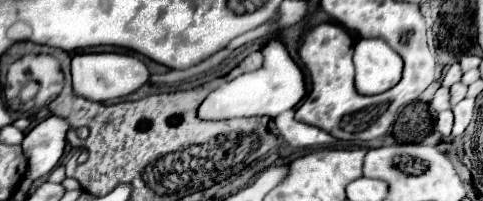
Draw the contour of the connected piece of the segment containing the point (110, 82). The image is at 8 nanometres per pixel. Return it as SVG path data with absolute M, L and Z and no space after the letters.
M123 53L75 55L71 61L71 75L73 75L73 93L77 97L85 97L89 101L99 101L99 103L131 95L149 81L149 71L147 71L145 63L141 63L133 55L123 55Z

